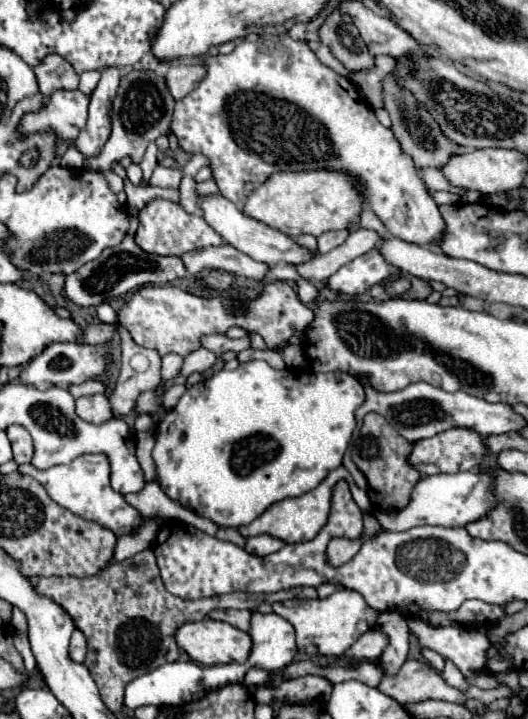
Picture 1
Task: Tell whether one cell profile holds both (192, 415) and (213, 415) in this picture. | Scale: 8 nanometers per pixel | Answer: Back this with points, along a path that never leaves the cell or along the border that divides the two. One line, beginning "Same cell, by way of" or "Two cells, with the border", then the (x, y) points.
Same cell, by way of (202, 413)

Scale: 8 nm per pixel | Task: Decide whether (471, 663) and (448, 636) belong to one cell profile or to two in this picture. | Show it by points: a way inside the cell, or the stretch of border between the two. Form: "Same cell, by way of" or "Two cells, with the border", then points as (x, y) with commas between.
Same cell, by way of (461, 645)

